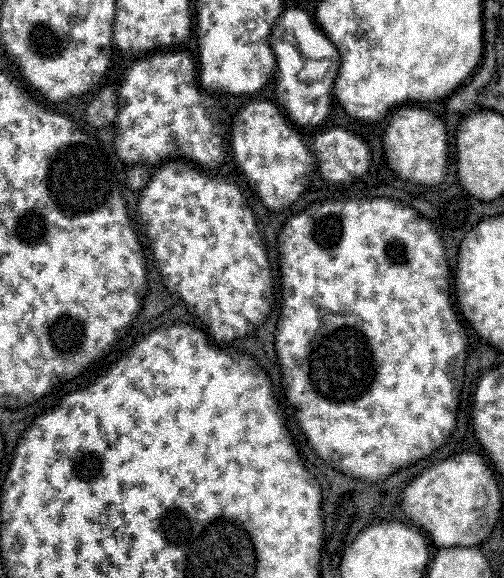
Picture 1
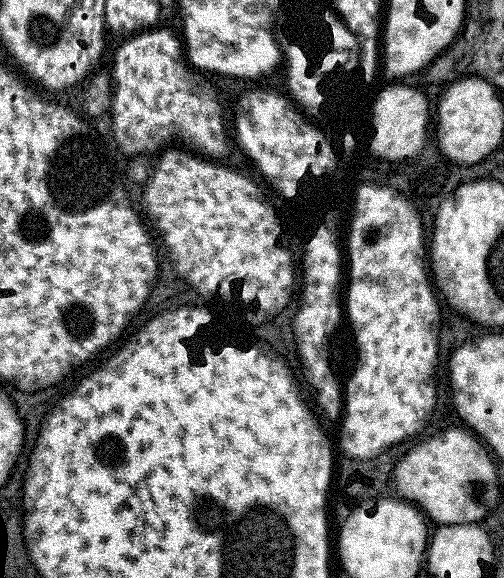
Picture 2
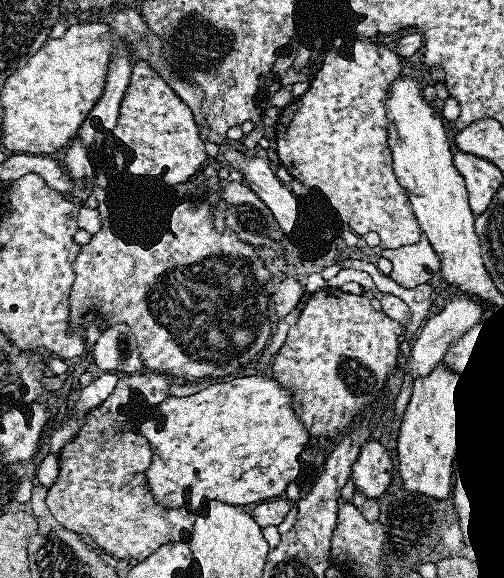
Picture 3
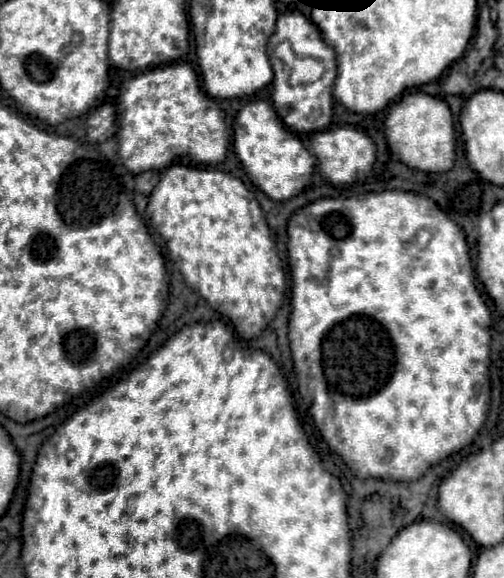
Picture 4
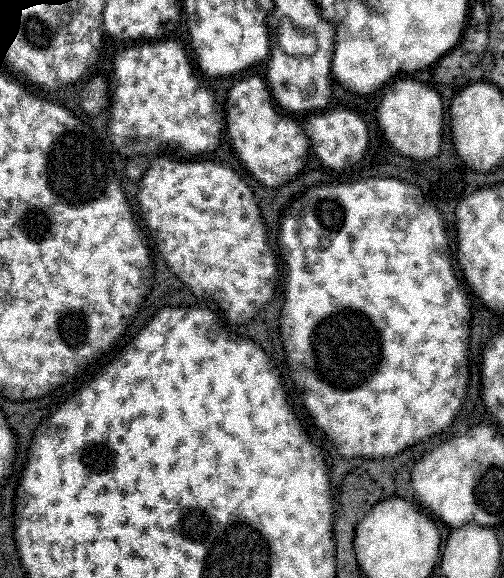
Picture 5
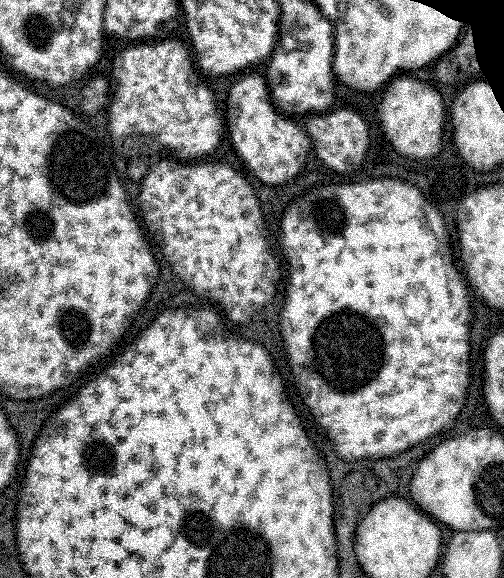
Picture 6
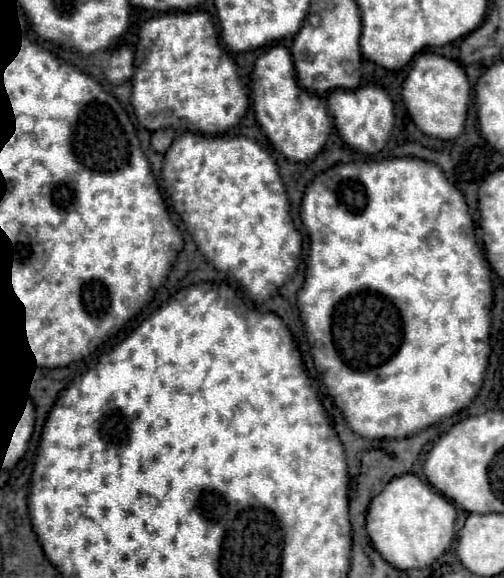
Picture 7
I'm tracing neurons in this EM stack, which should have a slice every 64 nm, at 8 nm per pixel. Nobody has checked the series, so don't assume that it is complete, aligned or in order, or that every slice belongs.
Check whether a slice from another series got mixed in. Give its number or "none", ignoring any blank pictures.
3

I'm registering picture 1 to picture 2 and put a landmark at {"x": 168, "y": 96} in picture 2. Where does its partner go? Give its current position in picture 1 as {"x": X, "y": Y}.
{"x": 178, "y": 116}

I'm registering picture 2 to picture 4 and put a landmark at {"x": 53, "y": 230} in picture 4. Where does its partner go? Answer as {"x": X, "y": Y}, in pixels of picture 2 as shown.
{"x": 46, "y": 211}

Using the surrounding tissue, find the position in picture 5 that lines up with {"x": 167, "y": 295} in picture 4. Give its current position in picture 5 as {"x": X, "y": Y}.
{"x": 149, "y": 280}

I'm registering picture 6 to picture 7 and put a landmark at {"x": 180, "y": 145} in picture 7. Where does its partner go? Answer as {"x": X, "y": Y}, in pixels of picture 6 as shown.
{"x": 158, "y": 172}

